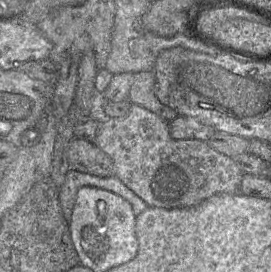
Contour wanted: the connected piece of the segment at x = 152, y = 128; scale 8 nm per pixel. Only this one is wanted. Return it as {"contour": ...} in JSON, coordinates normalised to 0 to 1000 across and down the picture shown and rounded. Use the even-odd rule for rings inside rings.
{"contour":[[[483,382],[472,423],[454,434],[373,430],[347,529],[413,585],[424,651],[546,761],[705,761],[793,713],[875,710],[900,643],[852,577],[790,551],[764,522],[731,511],[635,511],[624,449],[502,382]]]}

